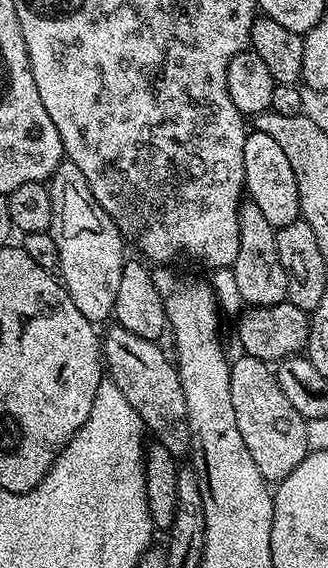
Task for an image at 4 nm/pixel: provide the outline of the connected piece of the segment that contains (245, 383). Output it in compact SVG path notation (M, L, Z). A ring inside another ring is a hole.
M240 354L238 358L231 363L231 392L237 429L241 429L241 441L245 441L245 449L249 449L253 465L257 465L257 473L261 473L268 484L275 485L289 477L289 473L293 473L309 454L307 420L289 405L268 364L252 355Z

